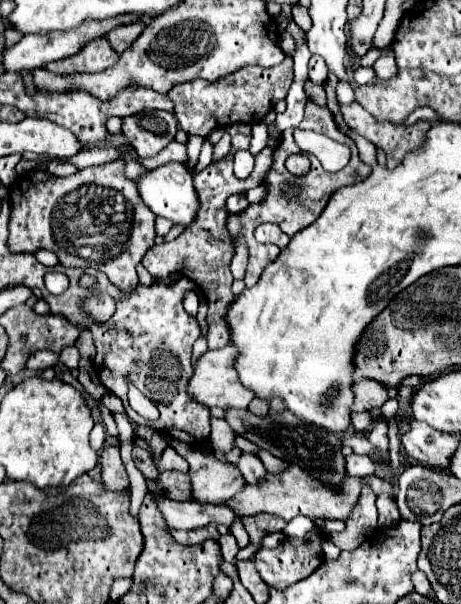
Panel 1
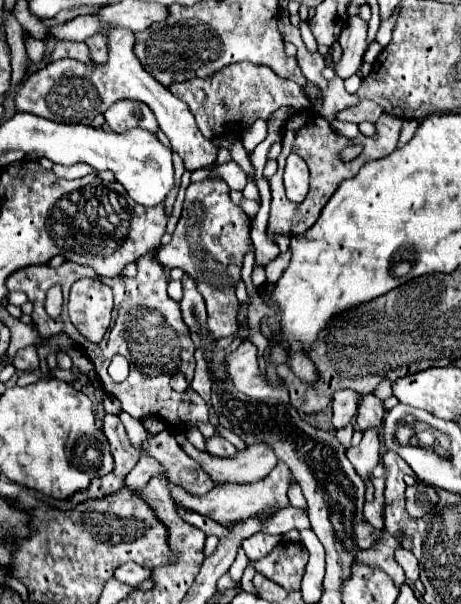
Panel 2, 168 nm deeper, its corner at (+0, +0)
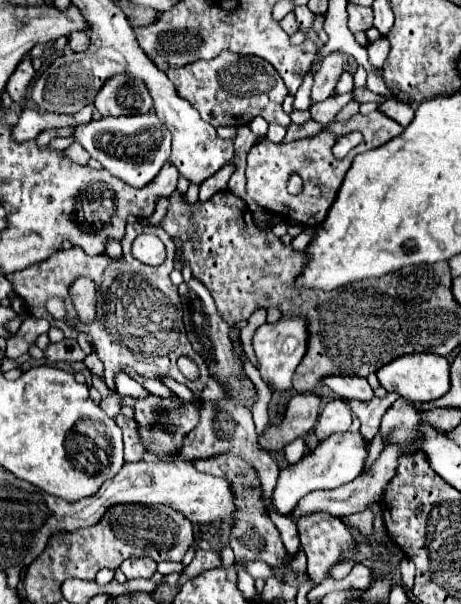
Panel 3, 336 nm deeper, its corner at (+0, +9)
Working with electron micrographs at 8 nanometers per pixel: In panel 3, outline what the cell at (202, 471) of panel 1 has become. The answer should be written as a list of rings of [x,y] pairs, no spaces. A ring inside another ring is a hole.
[[[295,394],[281,424],[267,424],[257,442],[265,452],[281,452],[297,436],[305,436],[317,424],[319,394]]]

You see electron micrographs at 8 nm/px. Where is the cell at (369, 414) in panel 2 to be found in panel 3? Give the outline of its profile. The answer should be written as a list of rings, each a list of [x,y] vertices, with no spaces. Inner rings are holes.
[[[329,376],[323,380],[323,384],[327,384],[339,398],[345,398],[345,400],[355,398],[359,402],[369,402],[369,398],[375,396],[369,382],[357,376]]]

